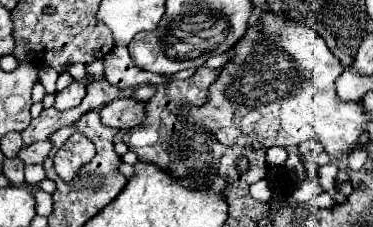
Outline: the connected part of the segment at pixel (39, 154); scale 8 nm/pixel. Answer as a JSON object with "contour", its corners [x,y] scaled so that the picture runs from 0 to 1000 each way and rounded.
{"contour":[[[118,617],[118,626],[86,626],[80,643],[54,652],[48,696],[64,722],[113,722],[113,705],[129,687],[134,661],[139,661],[139,634],[129,617]]]}

